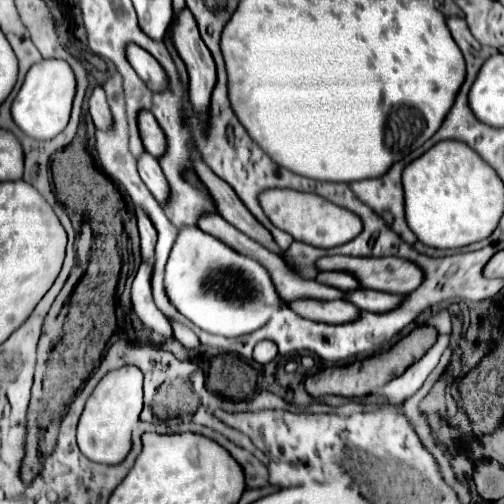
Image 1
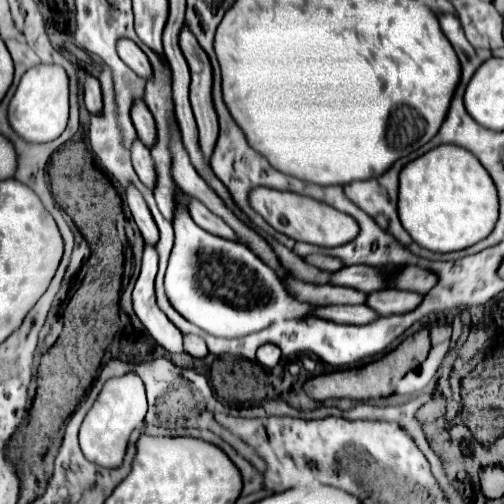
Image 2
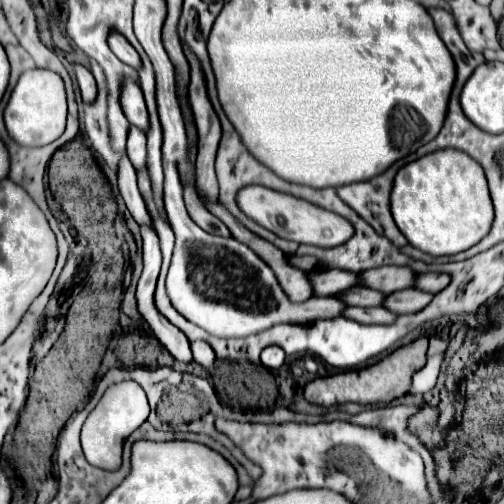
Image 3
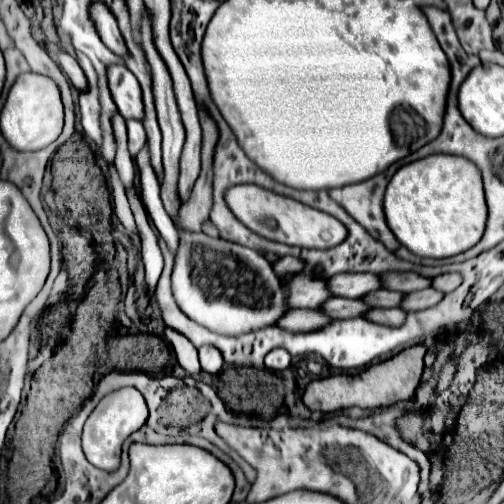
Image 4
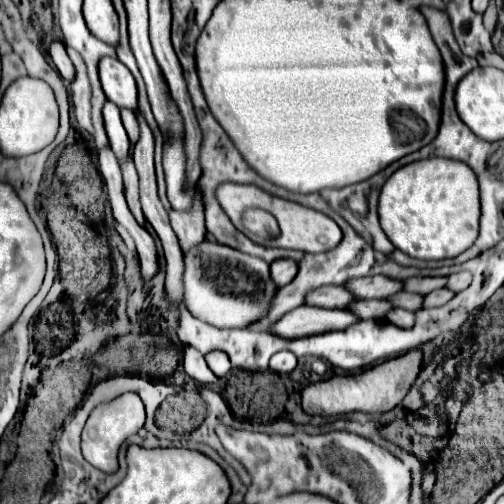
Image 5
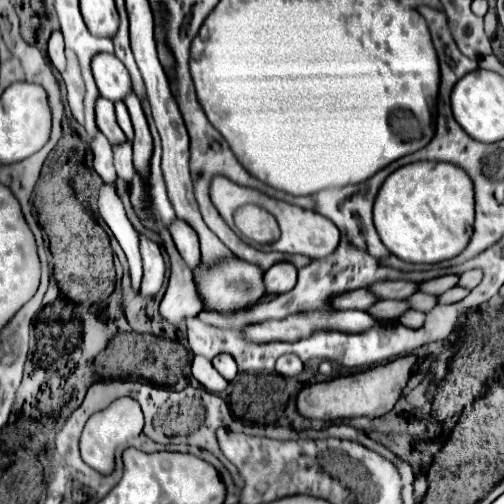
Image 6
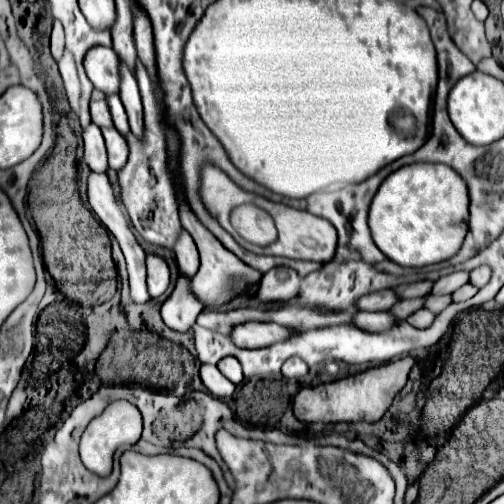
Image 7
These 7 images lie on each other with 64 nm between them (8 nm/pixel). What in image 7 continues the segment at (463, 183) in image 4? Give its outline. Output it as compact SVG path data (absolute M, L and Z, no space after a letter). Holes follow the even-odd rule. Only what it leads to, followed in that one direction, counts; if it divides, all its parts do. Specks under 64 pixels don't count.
M410 164L392 172L378 188L368 214L368 226L380 252L408 268L420 268L452 258L468 230L468 190L446 164Z

